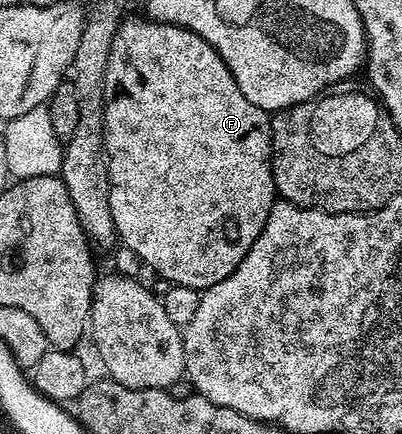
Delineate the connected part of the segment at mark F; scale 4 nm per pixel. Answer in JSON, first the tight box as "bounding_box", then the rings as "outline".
{"bounding_box":[102,16,276,292],"outline":[[[145,16],[127,17],[118,25],[116,36],[112,40],[112,52],[108,52],[108,68],[102,81],[104,96],[104,144],[108,160],[108,176],[110,177],[110,207],[114,221],[114,233],[140,261],[151,266],[162,278],[175,282],[178,286],[187,286],[190,290],[201,292],[212,284],[220,284],[248,256],[248,248],[260,236],[264,228],[264,220],[268,220],[268,212],[276,201],[274,173],[270,167],[270,120],[267,111],[256,108],[252,100],[240,92],[232,72],[215,50],[200,36],[193,34],[182,26],[169,26],[166,22],[155,22]]]}

